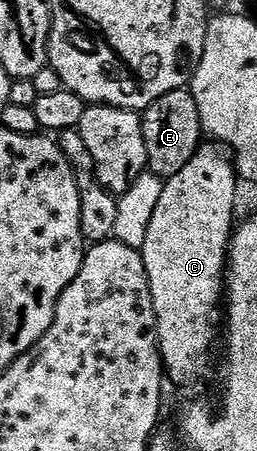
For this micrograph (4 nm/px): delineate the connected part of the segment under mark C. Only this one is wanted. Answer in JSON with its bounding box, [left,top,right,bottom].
[140,140,238,385]

